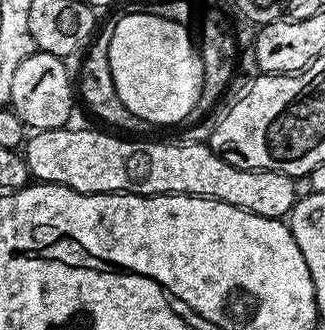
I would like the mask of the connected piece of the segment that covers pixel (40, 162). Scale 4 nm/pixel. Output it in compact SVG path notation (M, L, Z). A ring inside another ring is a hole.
M39 129L26 140L23 156L30 174L38 182L66 185L80 193L137 193L140 197L158 197L161 193L185 193L189 197L210 197L264 217L288 218L299 200L294 178L266 169L240 169L227 163L208 144L180 145L177 141L128 141L128 136L100 133L97 129Z

